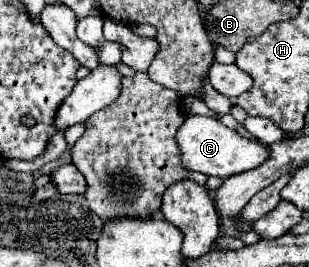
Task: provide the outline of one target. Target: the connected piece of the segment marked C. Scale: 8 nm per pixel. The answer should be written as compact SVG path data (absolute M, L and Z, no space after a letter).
M187 115L183 125L175 133L175 141L181 151L181 161L187 169L199 171L205 175L215 175L227 179L231 175L255 169L267 159L267 151L261 143L253 143L239 135L237 131L225 127L215 117L201 117L201 115Z

